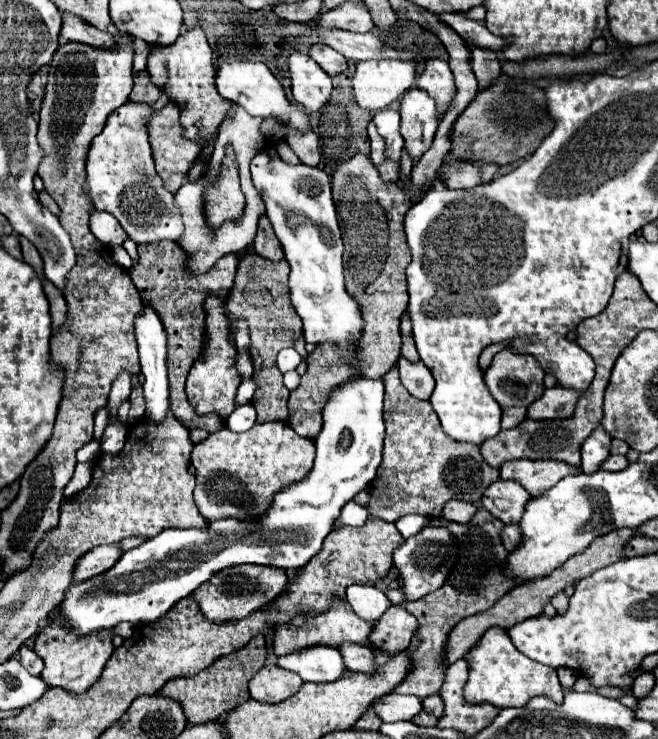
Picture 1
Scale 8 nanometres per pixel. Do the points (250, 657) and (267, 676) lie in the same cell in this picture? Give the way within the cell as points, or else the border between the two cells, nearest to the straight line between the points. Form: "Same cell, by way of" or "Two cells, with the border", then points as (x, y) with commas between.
Two cells, with the border (251, 698), (248, 689), (249, 680), (265, 665)

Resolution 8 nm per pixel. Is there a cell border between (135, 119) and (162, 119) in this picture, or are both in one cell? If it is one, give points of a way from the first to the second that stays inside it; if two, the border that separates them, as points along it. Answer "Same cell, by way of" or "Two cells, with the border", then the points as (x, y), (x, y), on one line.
Two cells, with the border (153, 111), (150, 117), (148, 117), (146, 125), (152, 157), (156, 171), (162, 178), (166, 189), (174, 194)

